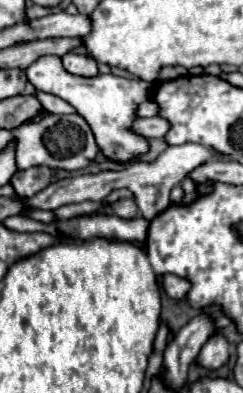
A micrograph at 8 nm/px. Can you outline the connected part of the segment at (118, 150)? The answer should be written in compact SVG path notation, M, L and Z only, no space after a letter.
M41 56L39 60L25 68L25 76L39 92L49 92L63 98L81 114L91 126L95 140L107 158L115 162L129 162L131 158L147 152L149 148L147 140L143 136L133 134L129 126L135 120L135 106L151 98L151 90L155 86L153 82L127 80L113 74L97 74L93 78L75 76L63 68L59 56Z

